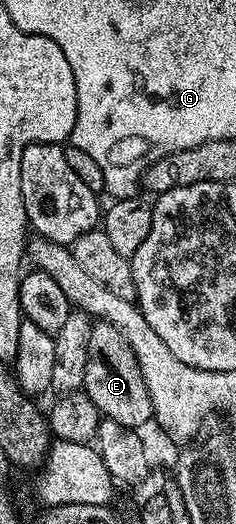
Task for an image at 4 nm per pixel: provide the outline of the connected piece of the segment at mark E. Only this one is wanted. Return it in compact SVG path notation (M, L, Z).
M101 320L95 321L90 327L82 390L90 397L92 404L96 404L99 415L116 420L116 424L142 428L146 421L149 423L153 419L152 400L148 396L138 358L121 332Z

